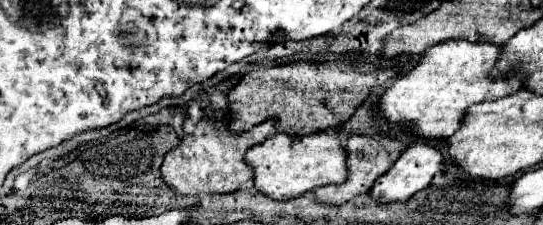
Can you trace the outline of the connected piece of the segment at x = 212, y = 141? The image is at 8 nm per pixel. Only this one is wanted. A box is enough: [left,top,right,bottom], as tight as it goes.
[161,109,277,195]

